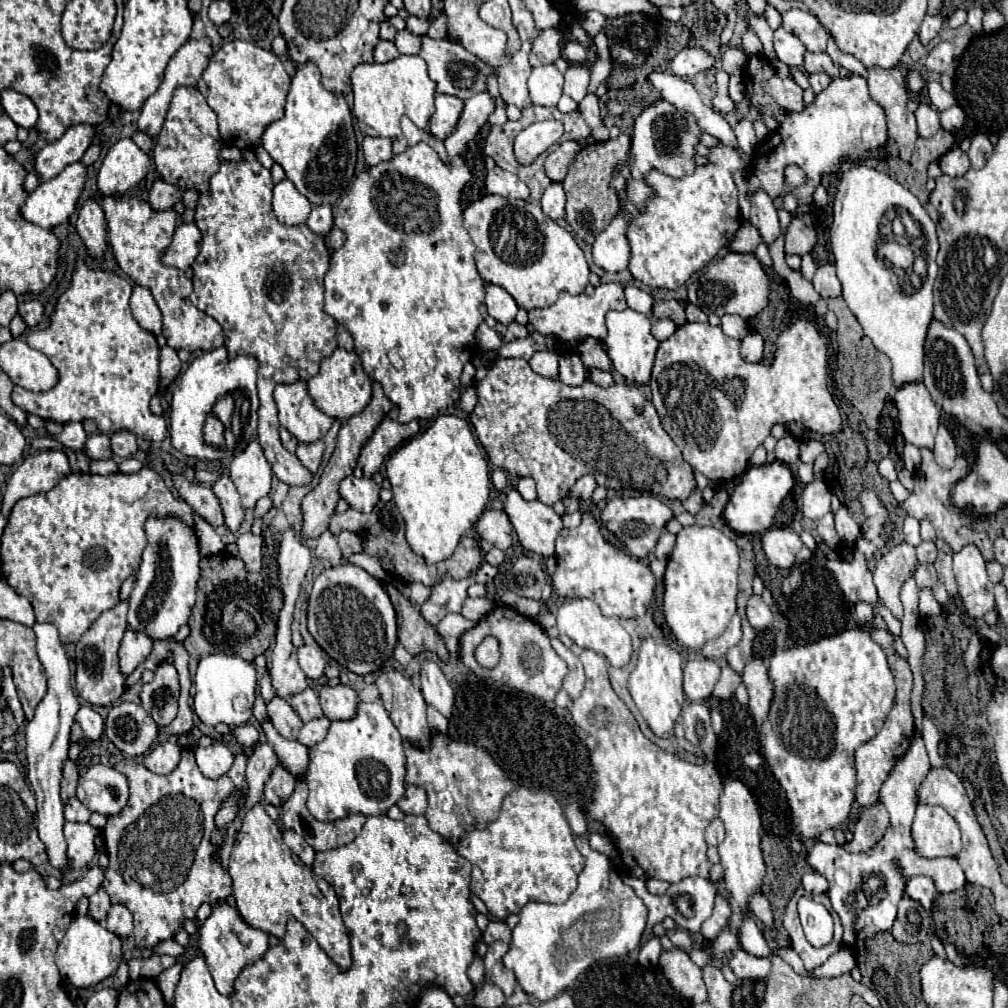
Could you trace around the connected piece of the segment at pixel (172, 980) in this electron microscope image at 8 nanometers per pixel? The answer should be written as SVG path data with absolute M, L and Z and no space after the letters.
M176 961L170 969L164 969L160 975L158 975L158 981L160 981L160 991L168 1003L168 1007L172 1007L172 1001L174 1001L174 987L180 979L180 971L182 971L182 963Z

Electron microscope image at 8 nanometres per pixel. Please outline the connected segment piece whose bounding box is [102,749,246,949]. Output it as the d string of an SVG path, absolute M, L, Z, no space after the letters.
M190 749L182 751L178 767L168 775L156 775L136 759L122 759L116 763L116 767L130 779L130 799L126 811L122 811L122 815L108 817L108 823L104 827L104 845L106 853L110 855L110 867L102 885L106 885L112 903L122 903L132 911L136 945L140 949L152 949L158 943L172 939L184 919L194 919L202 903L212 905L232 893L230 875L222 869L220 863L210 861L214 853L214 847L210 845L210 833L214 829L214 815L222 799L232 789L242 789L246 793L246 755L236 755L232 769L222 775L222 779L204 777L196 767L194 753Z

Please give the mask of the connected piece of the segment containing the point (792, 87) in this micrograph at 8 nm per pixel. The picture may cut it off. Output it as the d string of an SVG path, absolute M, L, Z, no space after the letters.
M774 75L768 81L768 87L770 87L770 95L774 97L774 101L786 111L804 111L804 101L802 101L804 89L798 87L796 81Z

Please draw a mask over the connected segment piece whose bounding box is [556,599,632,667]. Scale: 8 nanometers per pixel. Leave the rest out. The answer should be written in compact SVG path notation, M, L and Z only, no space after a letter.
M568 599L558 609L556 619L558 619L558 625L556 625L558 631L562 635L568 635L578 647L602 653L610 661L610 665L614 665L614 667L624 667L630 661L630 657L632 657L630 635L620 625L618 617L604 617L594 601L590 601L590 599Z

